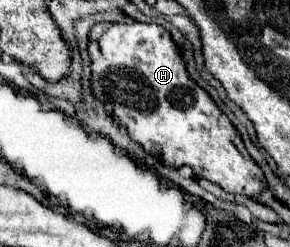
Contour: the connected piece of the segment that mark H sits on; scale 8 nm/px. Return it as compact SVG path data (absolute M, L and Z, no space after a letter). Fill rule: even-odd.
M100 22L90 32L88 50L92 58L94 96L108 104L108 110L114 116L114 120L126 126L130 138L142 144L146 152L158 156L172 168L180 168L186 164L194 170L196 178L206 178L232 194L244 194L248 198L254 198L260 192L268 190L264 172L248 154L240 132L234 128L228 116L222 116L222 110L208 96L208 92L202 90L194 80L190 80L186 62L182 58L182 50L174 44L170 32L164 26L140 22Z

